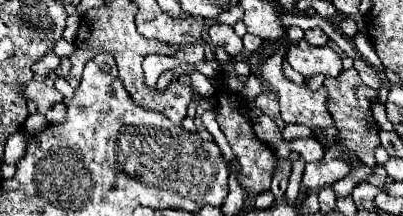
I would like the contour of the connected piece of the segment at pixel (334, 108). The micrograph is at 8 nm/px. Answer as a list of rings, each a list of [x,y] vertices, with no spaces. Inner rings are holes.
[[[351,67],[347,71],[341,71],[339,77],[325,77],[323,87],[327,87],[329,91],[329,99],[327,99],[327,111],[333,117],[333,123],[339,131],[337,141],[345,147],[349,147],[365,165],[375,167],[375,149],[381,145],[379,143],[379,125],[375,123],[373,115],[371,115],[371,99],[377,95],[373,93],[373,89],[369,89],[359,73]]]

